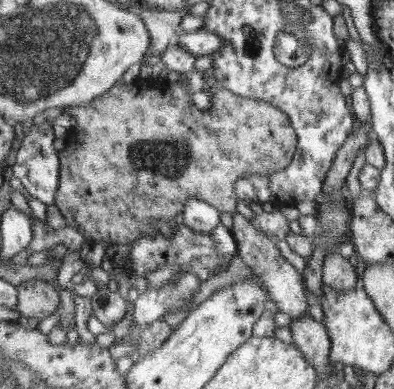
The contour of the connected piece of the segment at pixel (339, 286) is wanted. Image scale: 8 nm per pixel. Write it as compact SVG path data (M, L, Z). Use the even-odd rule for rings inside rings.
M346 250L327 254L327 256L320 259L322 261L322 283L329 286L329 288L340 292L359 284L353 266L349 263Z

